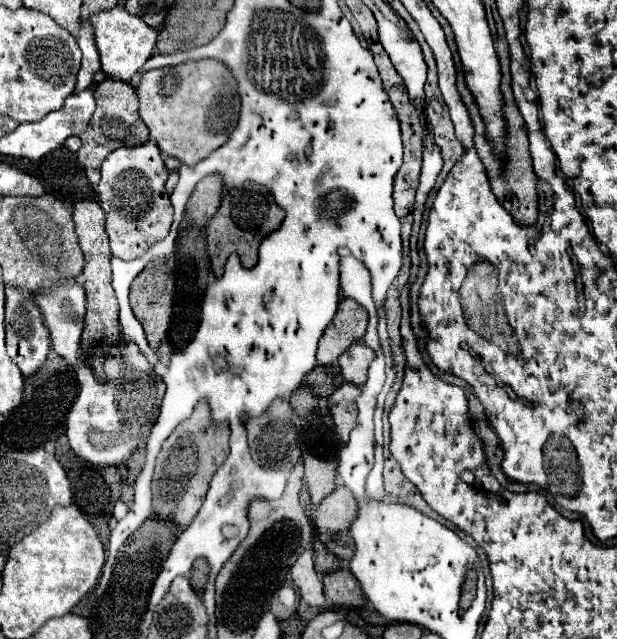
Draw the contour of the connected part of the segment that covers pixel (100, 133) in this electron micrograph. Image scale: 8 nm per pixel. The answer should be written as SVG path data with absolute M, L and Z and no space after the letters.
M102 80L94 88L96 98L96 112L92 116L90 128L80 134L82 148L78 150L78 160L86 170L88 180L96 186L100 182L100 166L106 160L106 156L120 146L140 146L148 142L148 128L138 116L138 96L132 84L122 84L120 80Z

